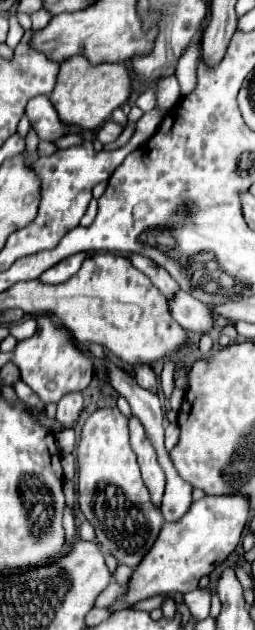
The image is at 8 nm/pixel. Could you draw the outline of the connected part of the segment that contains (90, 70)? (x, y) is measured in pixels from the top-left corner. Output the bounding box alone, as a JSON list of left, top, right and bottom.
[50,57,130,129]

